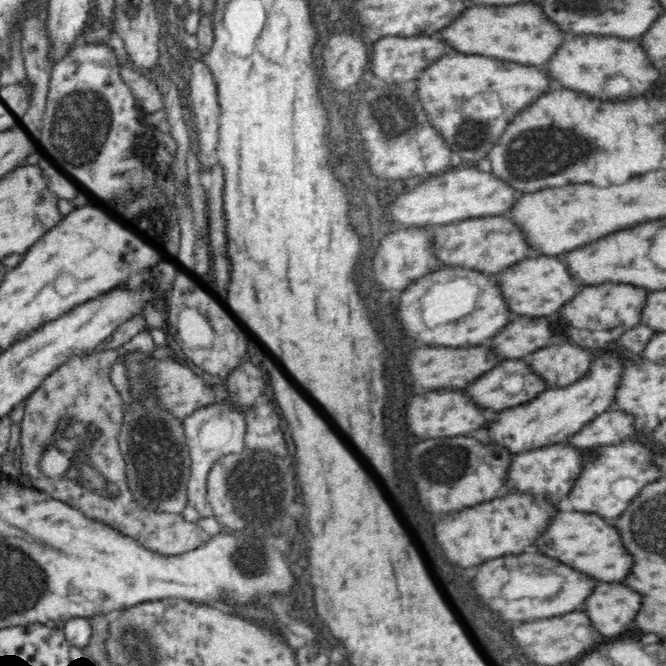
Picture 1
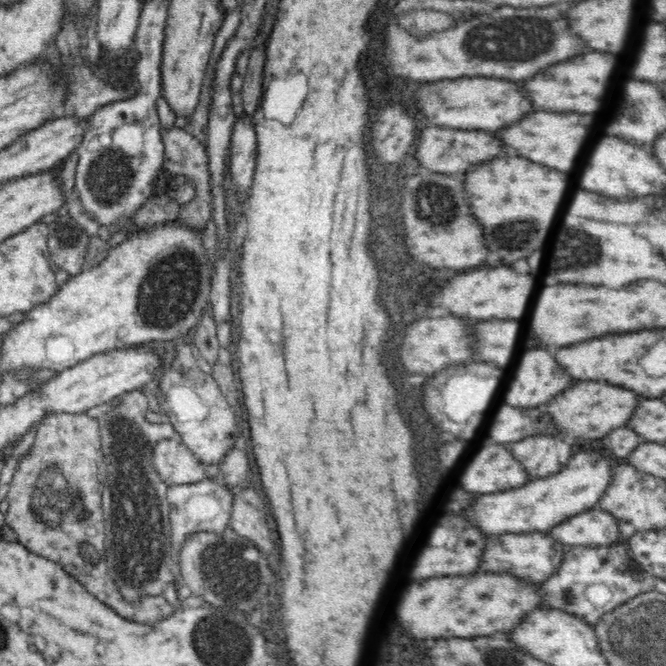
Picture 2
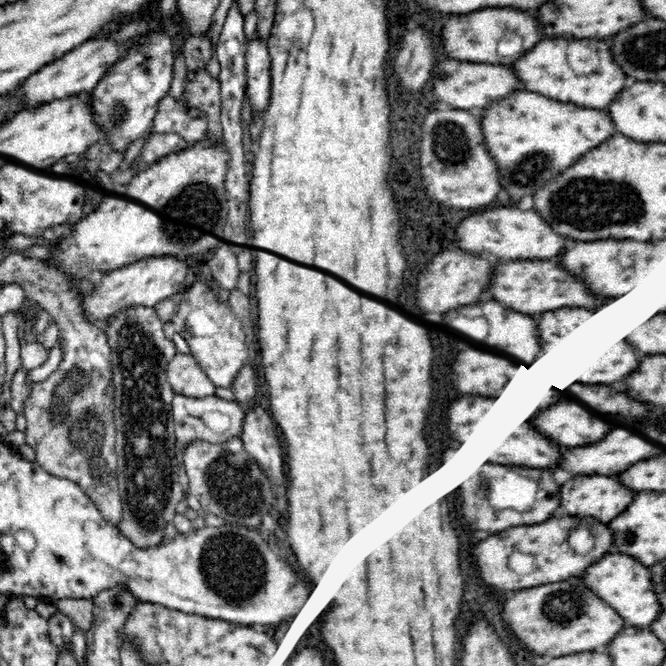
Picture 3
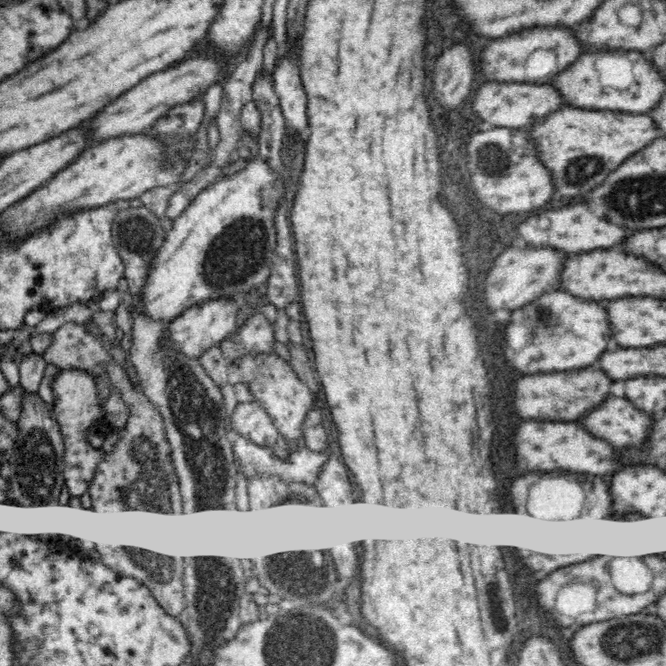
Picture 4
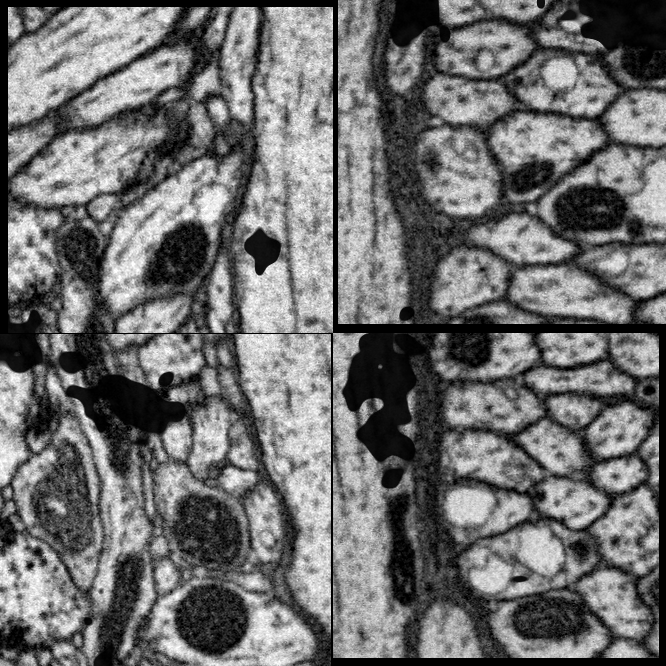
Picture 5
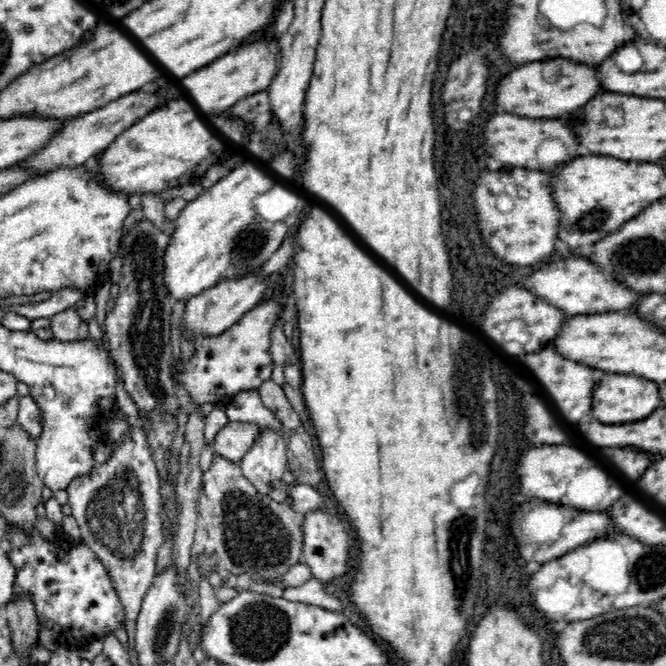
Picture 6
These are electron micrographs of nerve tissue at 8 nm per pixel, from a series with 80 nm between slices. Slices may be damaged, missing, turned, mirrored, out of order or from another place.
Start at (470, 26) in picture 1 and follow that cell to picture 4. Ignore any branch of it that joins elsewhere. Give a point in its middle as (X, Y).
(580, 85)

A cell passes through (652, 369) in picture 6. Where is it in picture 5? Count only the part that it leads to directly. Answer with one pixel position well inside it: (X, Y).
(564, 291)

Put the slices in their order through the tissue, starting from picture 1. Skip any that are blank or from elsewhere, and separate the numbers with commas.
1, 2, 3, 4, 5, 6

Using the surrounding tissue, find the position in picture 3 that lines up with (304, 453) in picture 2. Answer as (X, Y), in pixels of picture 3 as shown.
(312, 372)

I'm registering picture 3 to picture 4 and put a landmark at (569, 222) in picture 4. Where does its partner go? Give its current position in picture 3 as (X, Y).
(521, 224)

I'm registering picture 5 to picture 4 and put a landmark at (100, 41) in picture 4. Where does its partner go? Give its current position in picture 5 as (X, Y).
(47, 47)

